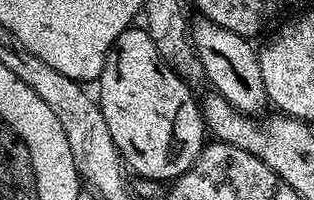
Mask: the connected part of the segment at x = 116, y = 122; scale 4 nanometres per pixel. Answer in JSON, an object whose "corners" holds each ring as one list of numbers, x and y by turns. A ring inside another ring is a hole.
{"corners":[[135,29,121,32,111,45,97,80,97,101,124,163,143,178,167,184,181,177,203,150,203,111,193,90,158,54,146,30]]}

